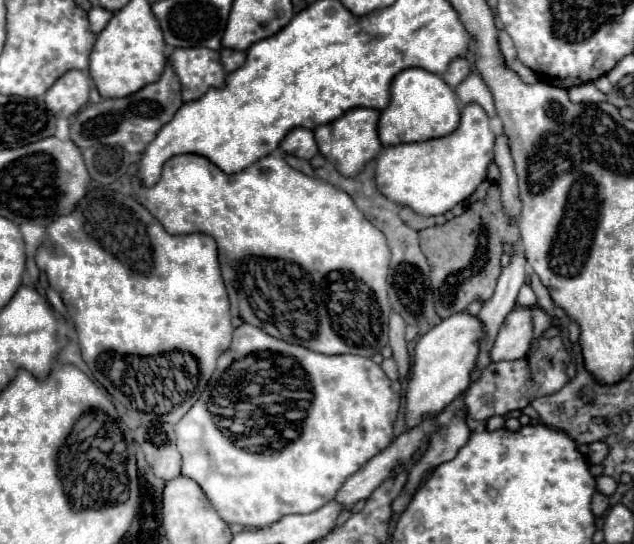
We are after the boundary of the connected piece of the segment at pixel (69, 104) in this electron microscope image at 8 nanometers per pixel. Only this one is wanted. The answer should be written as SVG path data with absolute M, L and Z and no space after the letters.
M70 70L44 94L44 102L54 110L54 116L70 118L88 102L90 86L92 80L84 72Z

